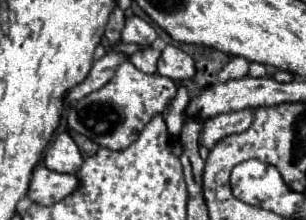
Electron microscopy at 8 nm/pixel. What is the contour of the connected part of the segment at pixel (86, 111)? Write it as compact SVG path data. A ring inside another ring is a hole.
M125 61L105 87L71 103L67 115L69 131L81 133L107 149L125 149L135 141L135 137L139 137L141 129L145 127L147 121L151 121L155 113L165 111L167 101L173 99L175 93L177 87L171 79L161 77L157 73L147 75L133 67L131 61Z

